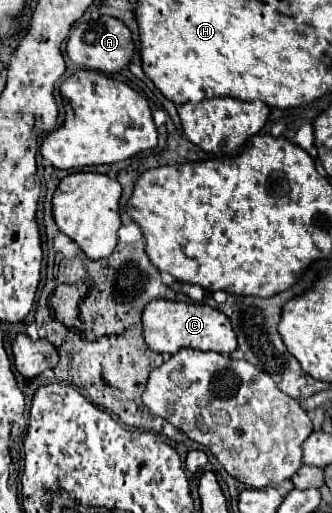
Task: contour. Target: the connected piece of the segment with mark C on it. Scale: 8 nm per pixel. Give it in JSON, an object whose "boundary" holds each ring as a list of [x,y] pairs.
{"boundary":[[[157,298],[143,308],[141,324],[143,324],[145,344],[159,354],[175,354],[183,346],[195,350],[213,350],[219,354],[231,354],[233,348],[237,346],[237,338],[229,324],[229,318],[207,304],[185,304],[185,302]]]}

